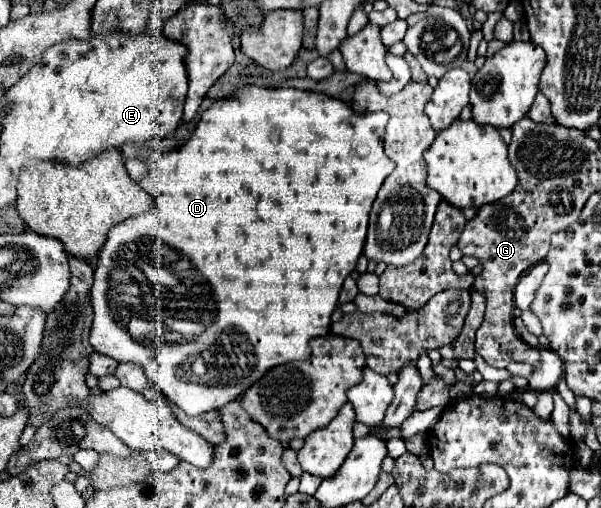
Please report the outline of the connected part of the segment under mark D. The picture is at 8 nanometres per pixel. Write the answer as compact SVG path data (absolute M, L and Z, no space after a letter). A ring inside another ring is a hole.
M239 86L235 88L229 96L213 100L211 108L203 112L199 124L195 126L191 138L177 150L165 152L159 158L153 158L147 166L147 174L141 178L141 186L153 196L153 206L151 210L133 216L121 224L115 224L109 230L109 236L97 256L97 268L95 268L95 284L91 288L91 300L93 300L93 326L89 332L89 344L93 346L95 352L105 354L115 358L117 362L135 362L141 364L147 372L149 378L157 378L155 384L157 388L171 398L181 410L185 410L189 416L197 416L201 412L207 410L217 410L223 404L237 400L253 382L257 382L269 368L277 366L277 364L287 364L287 362L295 362L295 360L305 360L311 354L309 348L309 340L313 336L323 336L329 332L329 324L331 324L331 314L337 306L337 296L339 290L343 286L343 280L355 270L355 264L363 252L363 244L365 244L365 234L367 234L367 220L369 220L369 210L371 204L377 198L379 188L383 186L385 178L393 172L395 164L387 158L385 148L383 148L383 134L385 134L385 126L387 126L387 116L385 114L377 114L377 112L363 112L357 114L349 104L345 104L343 100L331 98L327 94L315 94L315 92L307 92L307 90L297 90L297 88L263 88L263 86ZM169 246L173 250L177 250L179 254L185 256L169 256ZM151 264L155 268L163 268L173 276L173 280L169 280L171 284L159 284L155 280L149 280L149 276L145 276L143 266ZM115 268L125 268L131 274L131 280L135 284L139 284L141 296L139 298L121 298L117 294L117 284L113 280L113 270ZM143 300L153 300L153 308L163 308L163 316L171 316L171 318L181 318L181 320L193 320L205 326L205 332L199 336L199 340L195 342L185 342L185 344L167 344L167 352L145 352L141 350L141 344L137 346L137 340L133 340L131 336L117 336L117 326L125 326L121 324L115 316L129 316L127 310L131 312L131 316L141 316L143 312ZM201 352L217 352L217 382L191 382L191 380L183 380L183 378L169 378L169 376L179 376L181 372L181 364L189 354L201 354Z

